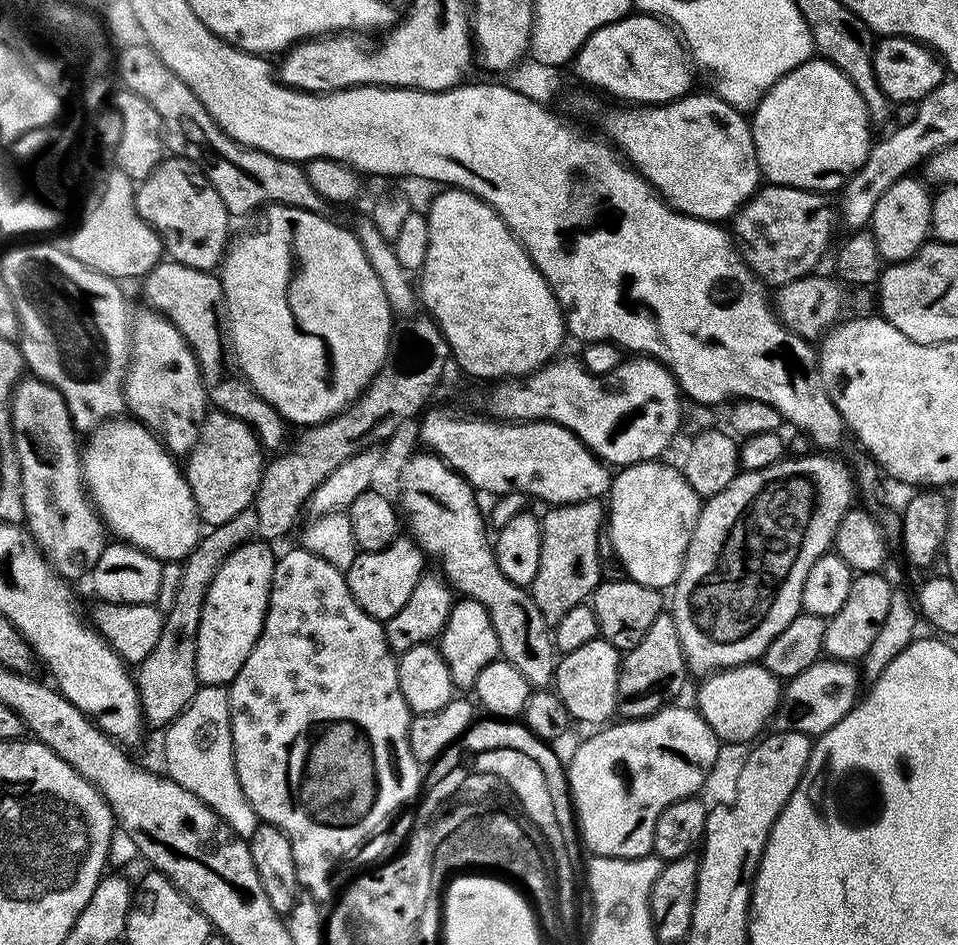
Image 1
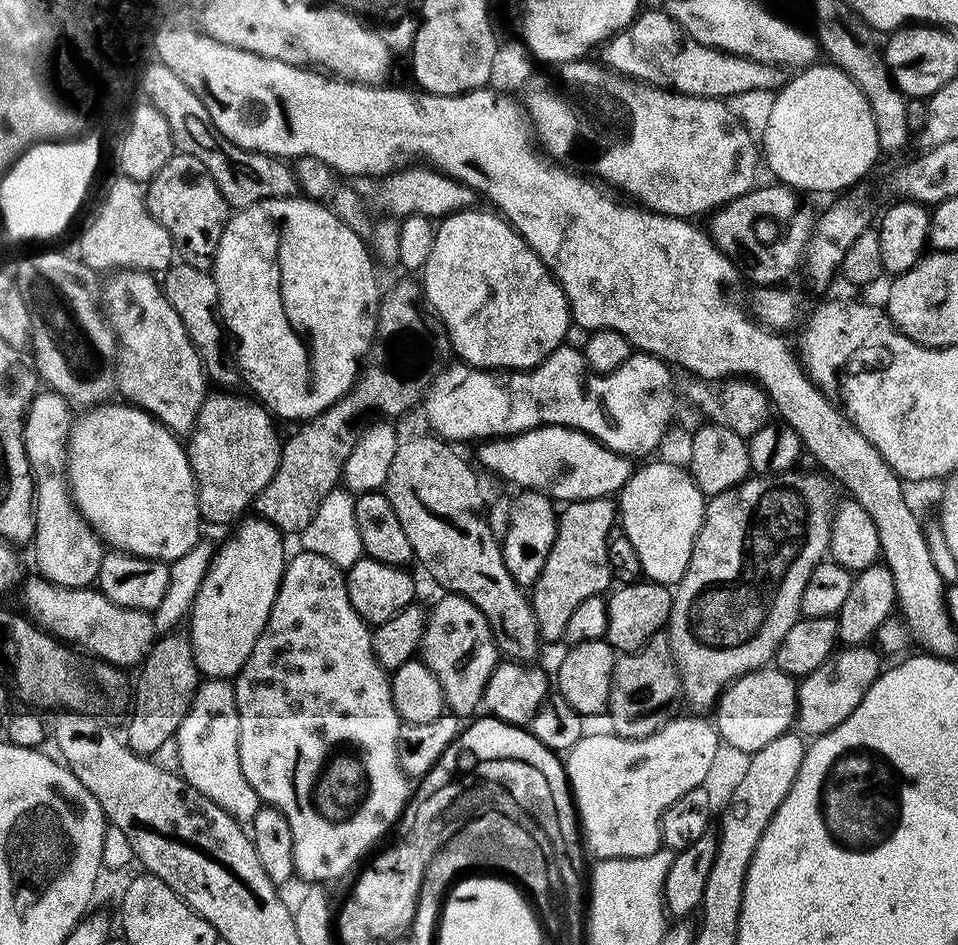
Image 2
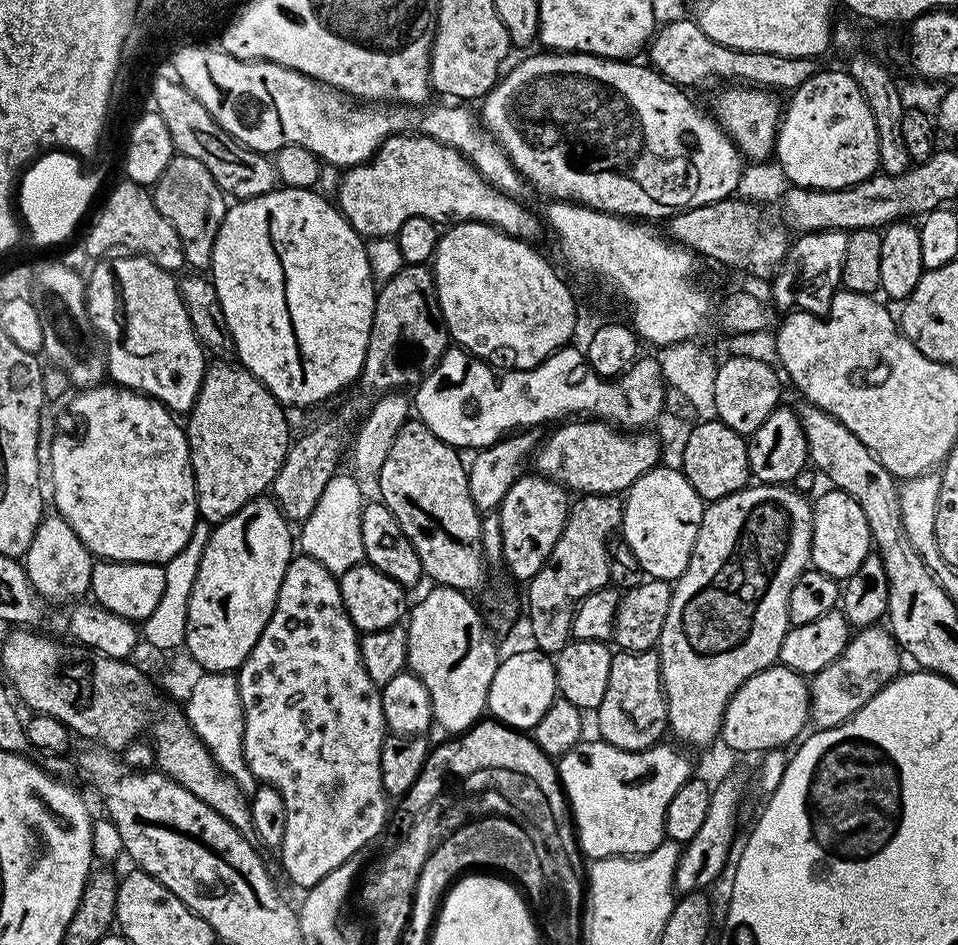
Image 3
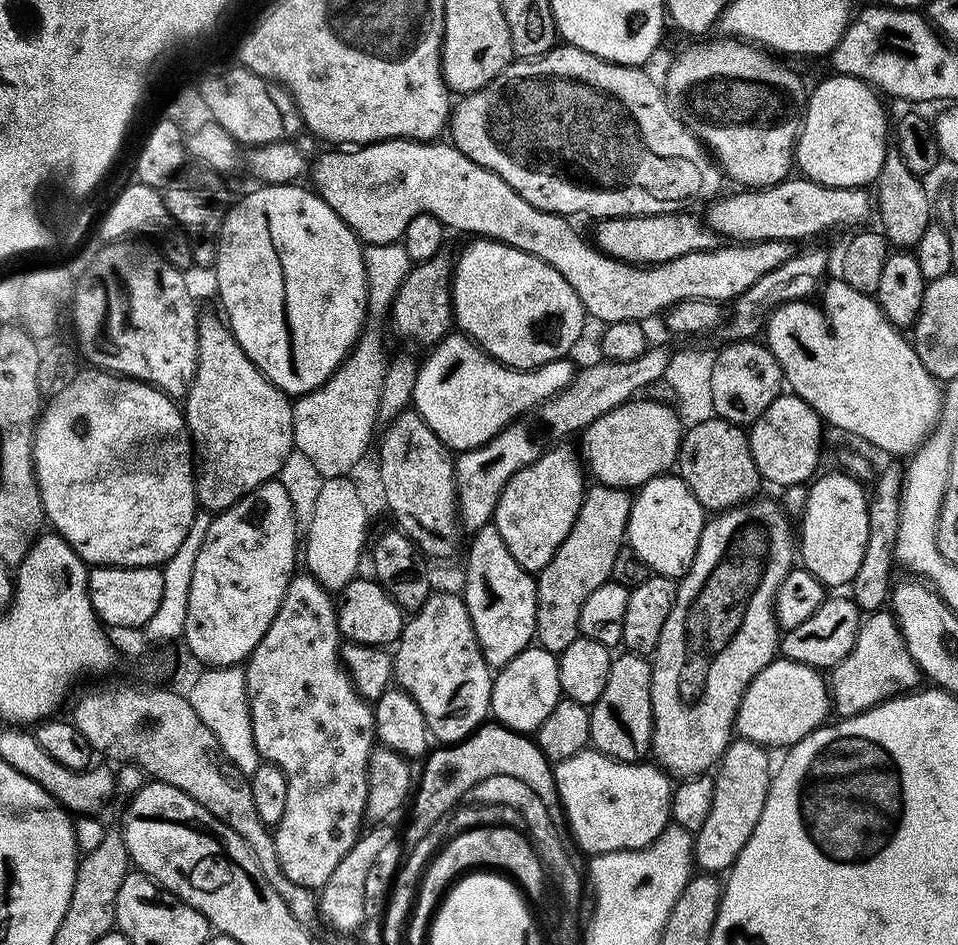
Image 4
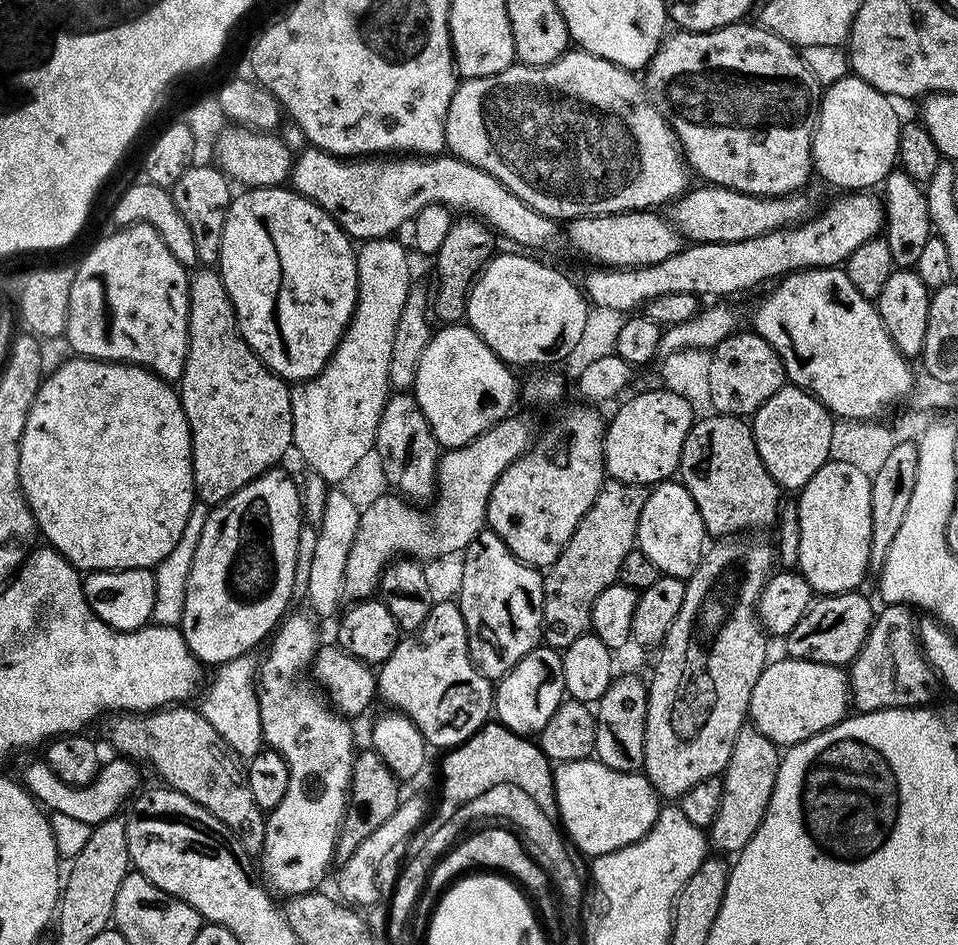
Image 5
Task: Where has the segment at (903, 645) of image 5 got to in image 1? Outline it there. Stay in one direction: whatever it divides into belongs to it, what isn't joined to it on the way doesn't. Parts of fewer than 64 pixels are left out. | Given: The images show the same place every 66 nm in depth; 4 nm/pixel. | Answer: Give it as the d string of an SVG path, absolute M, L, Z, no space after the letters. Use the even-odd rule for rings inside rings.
M831 658L815 660L806 666L806 670L802 670L802 674L791 677L783 685L780 702L774 713L775 727L789 732L805 732L809 738L819 738L835 724L842 722L849 710L856 707L861 695L860 688L861 673L855 663Z

